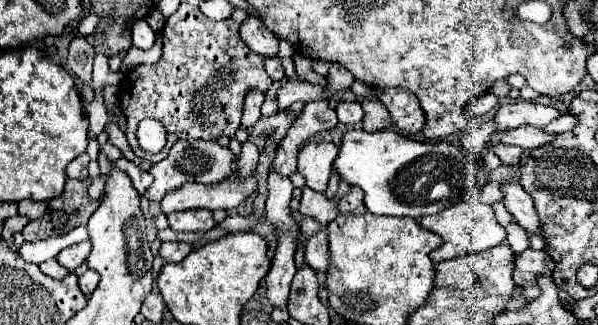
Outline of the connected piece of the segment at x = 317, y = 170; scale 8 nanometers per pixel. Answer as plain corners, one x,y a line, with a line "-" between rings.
307,142
297,156
297,170
307,180
311,190
323,192
327,188
333,160
337,156
337,146
333,142

